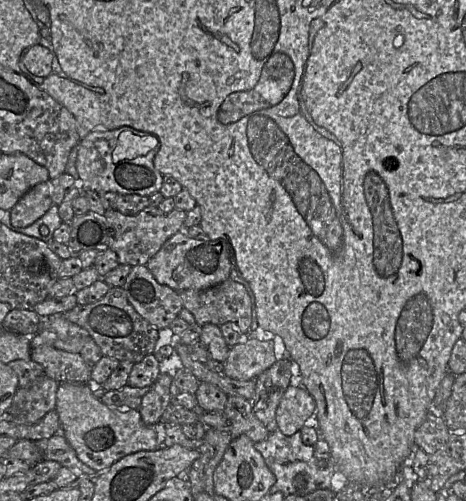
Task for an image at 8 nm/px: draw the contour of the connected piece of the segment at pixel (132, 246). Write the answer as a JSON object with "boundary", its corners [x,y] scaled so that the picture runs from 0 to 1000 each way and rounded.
{"boundary":[[[326,409],[290,429],[268,429],[253,419],[227,419],[223,433],[236,457],[230,493],[251,507],[255,527],[315,529],[320,517],[367,471],[397,457],[399,427],[401,423],[378,415],[352,427],[341,413]]]}

